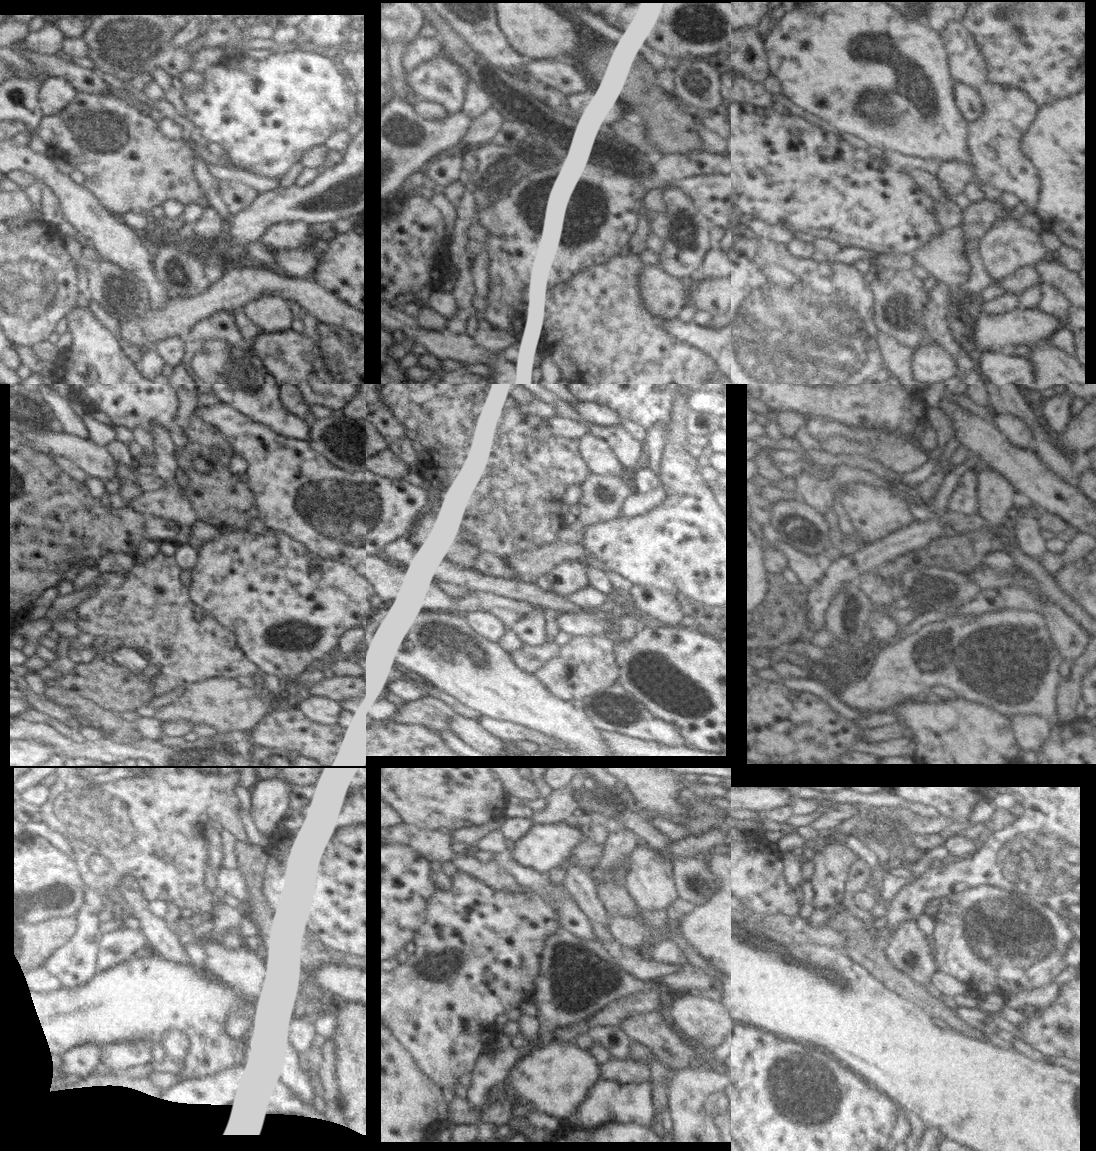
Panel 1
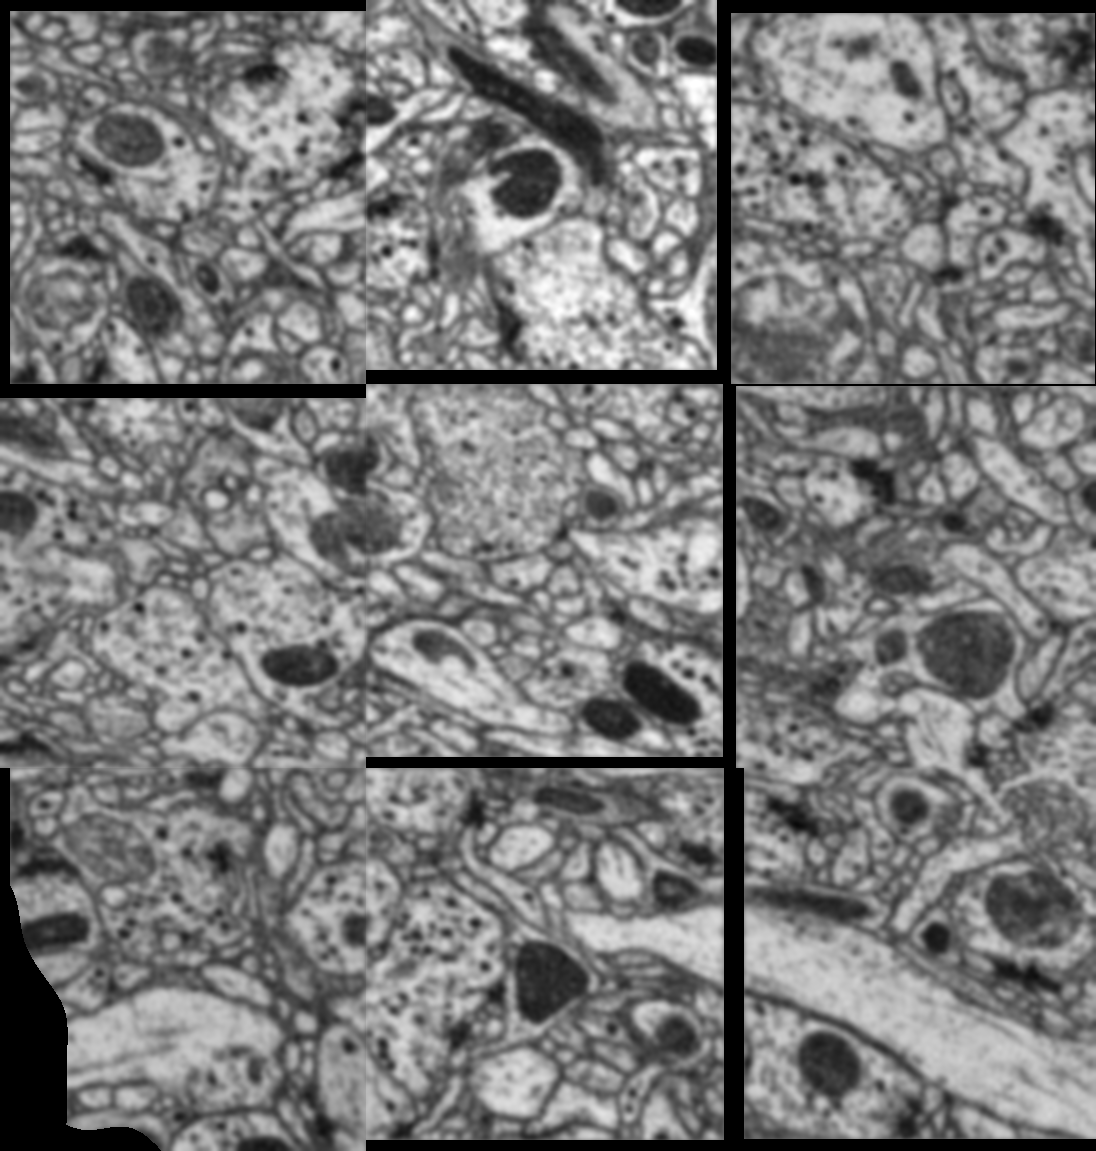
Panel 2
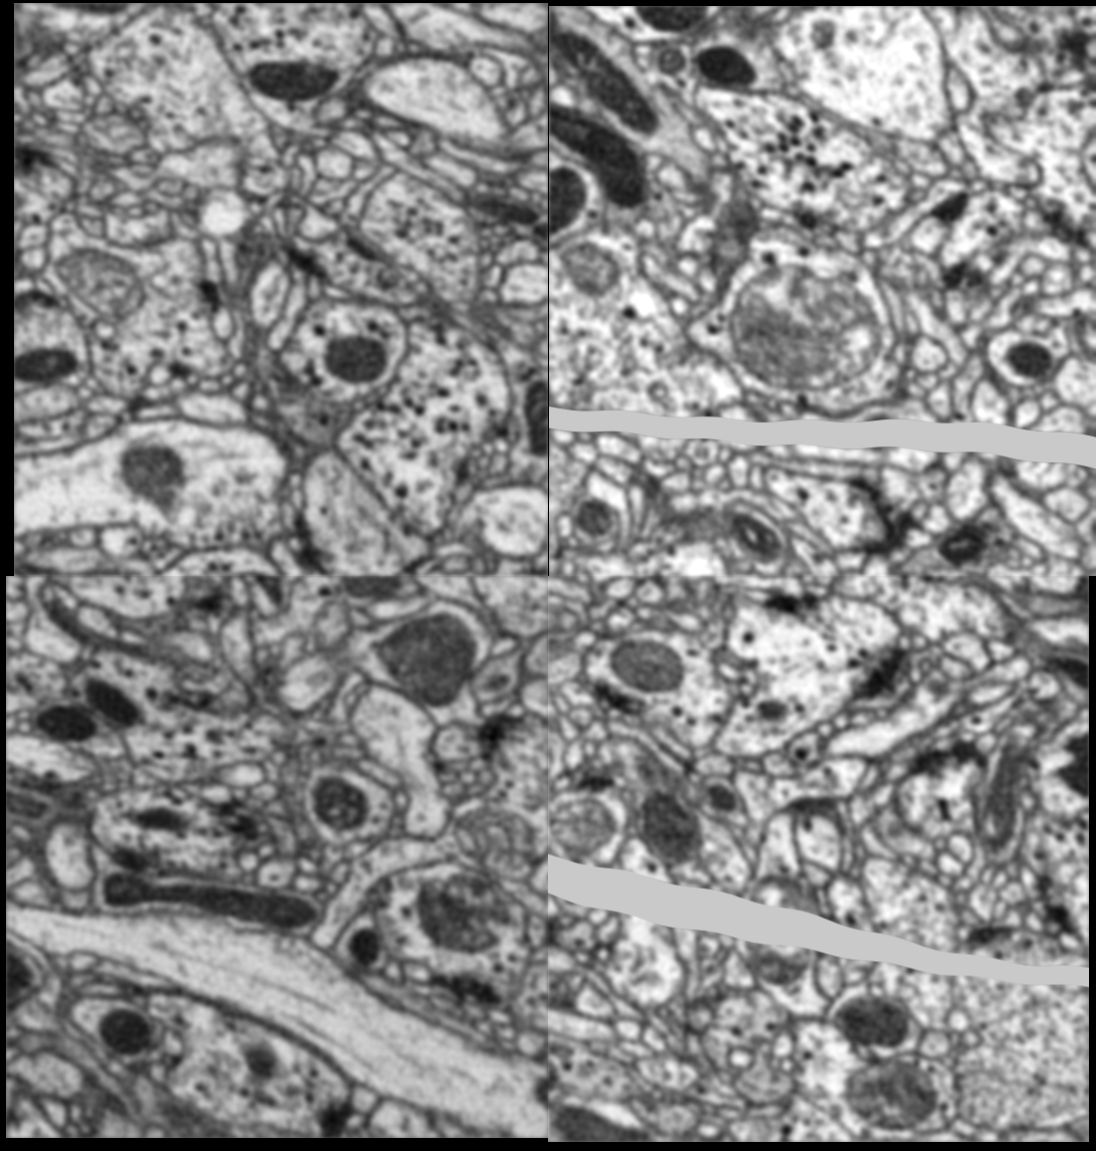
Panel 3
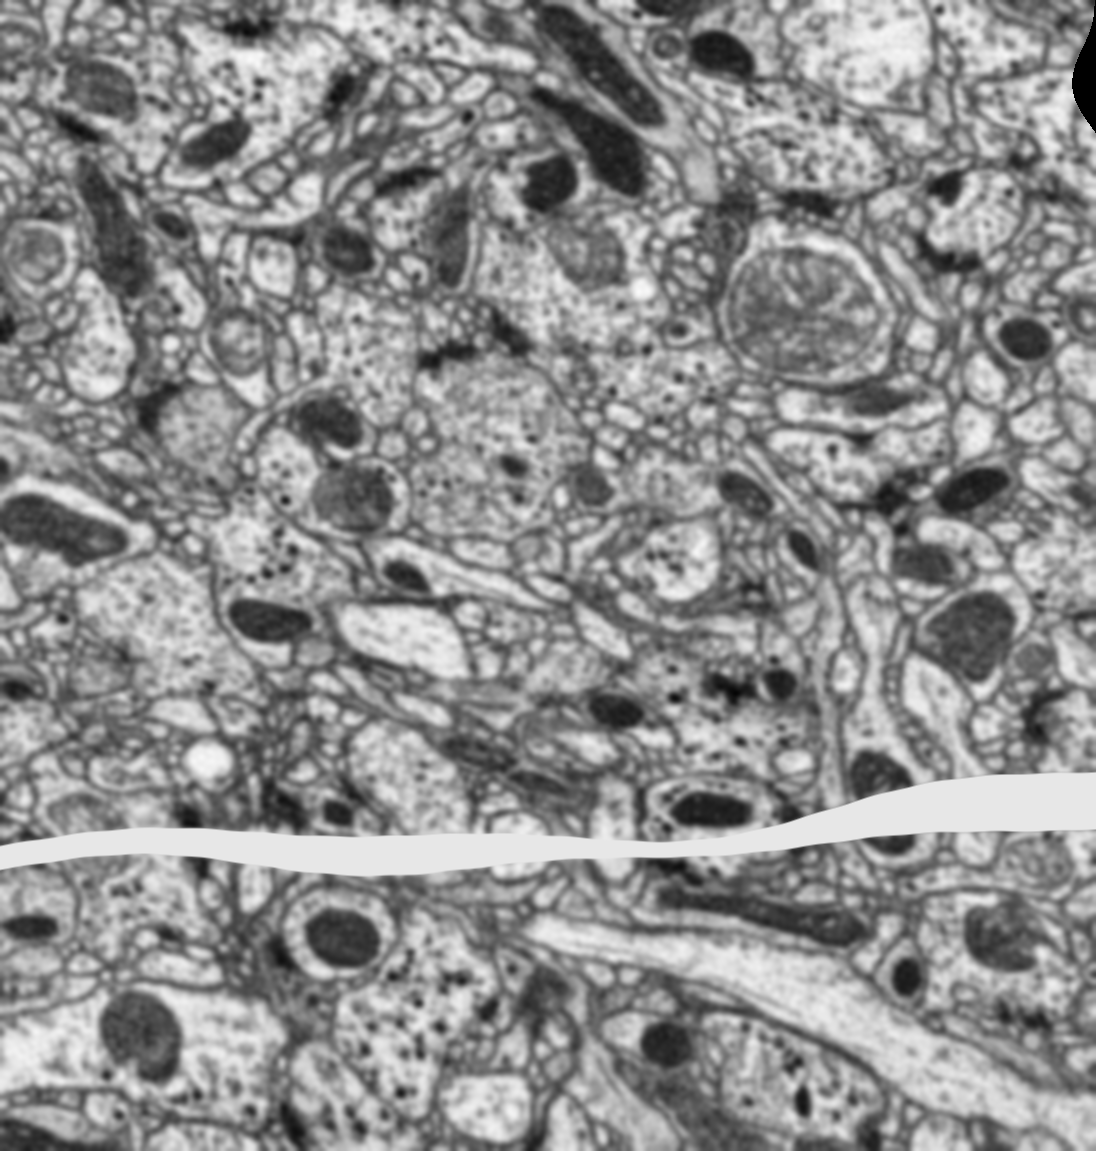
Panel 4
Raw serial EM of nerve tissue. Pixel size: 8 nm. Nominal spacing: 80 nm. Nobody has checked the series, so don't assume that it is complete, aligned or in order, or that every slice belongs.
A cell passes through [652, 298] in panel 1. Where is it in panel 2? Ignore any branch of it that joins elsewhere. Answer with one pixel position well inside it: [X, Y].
[635, 260]

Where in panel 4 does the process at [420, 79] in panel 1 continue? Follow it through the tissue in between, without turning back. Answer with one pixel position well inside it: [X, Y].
[420, 74]

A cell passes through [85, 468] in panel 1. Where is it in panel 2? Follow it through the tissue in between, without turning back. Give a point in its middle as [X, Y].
[66, 471]

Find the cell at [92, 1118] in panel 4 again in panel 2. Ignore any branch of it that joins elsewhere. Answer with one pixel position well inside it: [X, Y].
[132, 1098]

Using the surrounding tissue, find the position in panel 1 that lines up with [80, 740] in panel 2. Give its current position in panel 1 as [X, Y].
[70, 710]

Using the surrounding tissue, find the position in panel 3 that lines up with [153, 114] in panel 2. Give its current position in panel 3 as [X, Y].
[675, 643]

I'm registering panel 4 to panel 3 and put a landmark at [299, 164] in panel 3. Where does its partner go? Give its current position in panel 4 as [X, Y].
[286, 708]

